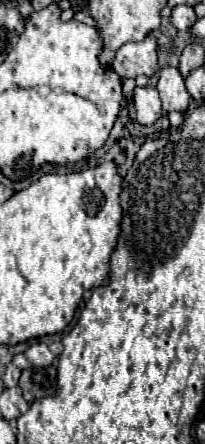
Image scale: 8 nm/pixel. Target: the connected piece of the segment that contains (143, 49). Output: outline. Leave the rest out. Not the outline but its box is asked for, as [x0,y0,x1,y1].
[112,36,158,78]

